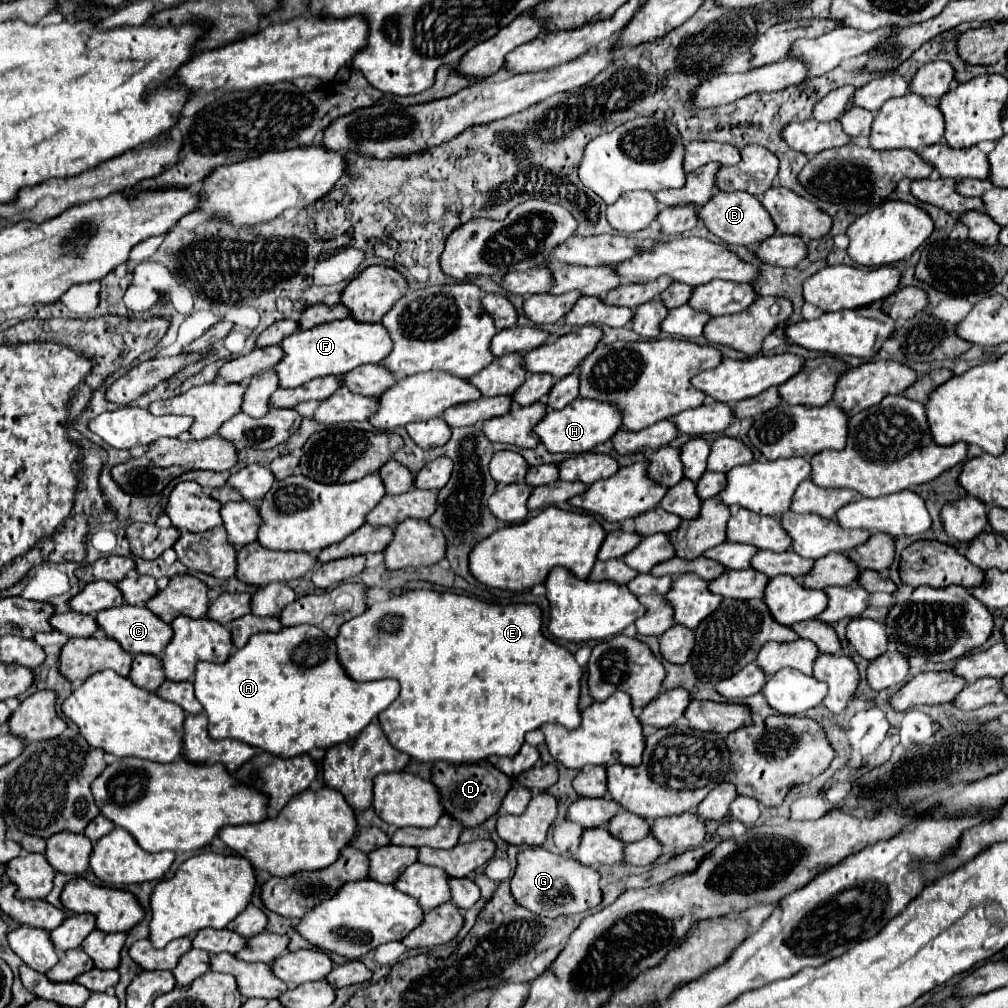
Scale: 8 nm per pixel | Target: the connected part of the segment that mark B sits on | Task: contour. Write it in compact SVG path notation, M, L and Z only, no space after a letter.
M715 192L715 198L711 198L707 204L703 204L697 212L697 216L705 222L707 230L721 238L727 244L735 246L757 246L759 242L767 240L771 234L775 234L775 224L771 222L771 216L767 210L763 210L761 202L751 194L723 194Z

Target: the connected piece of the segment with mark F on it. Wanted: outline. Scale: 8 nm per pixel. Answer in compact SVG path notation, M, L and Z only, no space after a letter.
M351 318L297 330L281 342L283 358L275 364L279 388L297 388L319 376L343 376L361 364L379 364L391 352L391 338L381 324L359 324Z

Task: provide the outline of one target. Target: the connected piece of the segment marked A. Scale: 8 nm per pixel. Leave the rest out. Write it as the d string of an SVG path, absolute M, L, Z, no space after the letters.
M291 626L281 632L253 634L249 642L235 650L227 662L199 662L195 666L195 698L203 704L209 718L209 736L213 740L235 738L281 758L307 754L313 748L331 748L357 738L359 732L399 696L397 680L351 682L335 658L335 642L317 626Z

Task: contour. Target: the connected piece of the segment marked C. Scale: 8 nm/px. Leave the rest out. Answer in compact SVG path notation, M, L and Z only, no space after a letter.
M117 606L117 608L107 608L101 610L97 614L97 624L99 628L105 632L105 636L117 640L125 652L129 654L153 654L153 656L161 656L163 646L167 646L167 642L171 640L171 626L165 624L163 620L155 618L155 614L151 614L151 610L147 610L145 606Z

